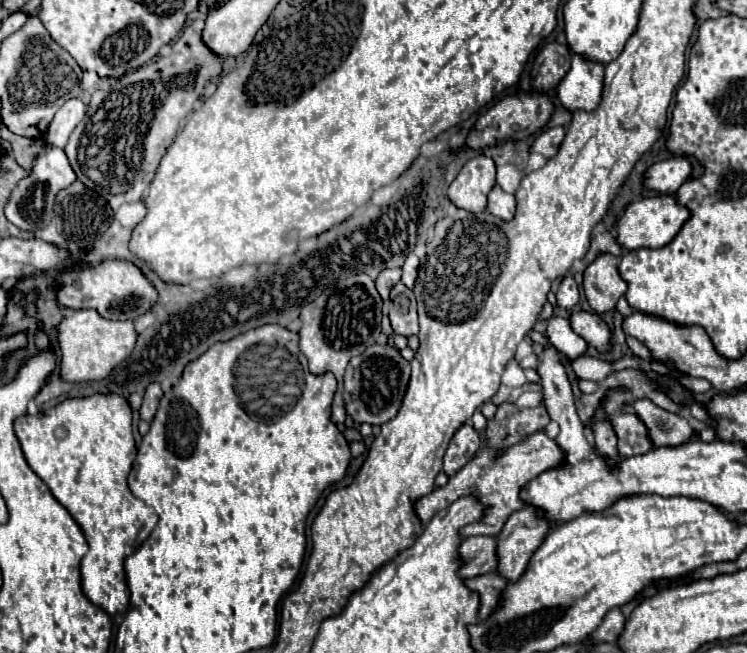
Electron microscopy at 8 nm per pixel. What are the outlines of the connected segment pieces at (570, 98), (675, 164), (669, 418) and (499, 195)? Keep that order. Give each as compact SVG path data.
M575 53L569 73L557 85L559 103L569 111L593 111L601 103L603 75L603 63L589 61L583 55Z
M671 157L667 161L655 163L647 171L645 187L673 195L693 173L693 165L687 157Z
M637 399L629 407L647 427L647 437L653 449L677 447L697 437L697 431L687 423L685 417L657 407L651 399Z
M495 185L487 195L487 213L503 221L511 221L515 215L515 197Z

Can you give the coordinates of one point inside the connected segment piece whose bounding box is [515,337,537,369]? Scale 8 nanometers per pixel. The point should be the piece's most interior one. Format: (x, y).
(526, 360)

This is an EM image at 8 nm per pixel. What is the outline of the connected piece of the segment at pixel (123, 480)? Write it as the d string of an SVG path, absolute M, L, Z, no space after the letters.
M91 395L83 399L65 399L57 407L39 415L23 415L15 421L15 433L23 447L29 467L51 489L53 497L71 513L83 529L89 551L81 559L81 587L85 597L105 613L125 613L129 591L125 583L123 561L133 555L157 525L153 507L137 499L127 487L127 475L135 461L135 439L131 431L131 407L121 395Z

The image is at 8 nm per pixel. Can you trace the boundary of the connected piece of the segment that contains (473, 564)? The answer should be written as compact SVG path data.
M467 537L461 547L459 555L463 559L463 577L479 577L491 571L497 571L497 539L495 537Z

